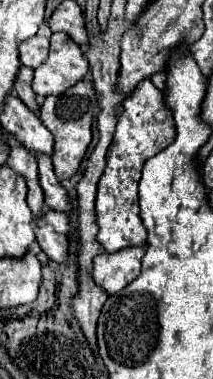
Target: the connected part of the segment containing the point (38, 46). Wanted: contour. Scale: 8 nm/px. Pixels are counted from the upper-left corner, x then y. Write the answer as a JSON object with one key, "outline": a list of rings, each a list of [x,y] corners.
{"outline":[[[33,36],[19,46],[19,60],[29,68],[37,68],[45,62],[49,54],[49,38]]]}

